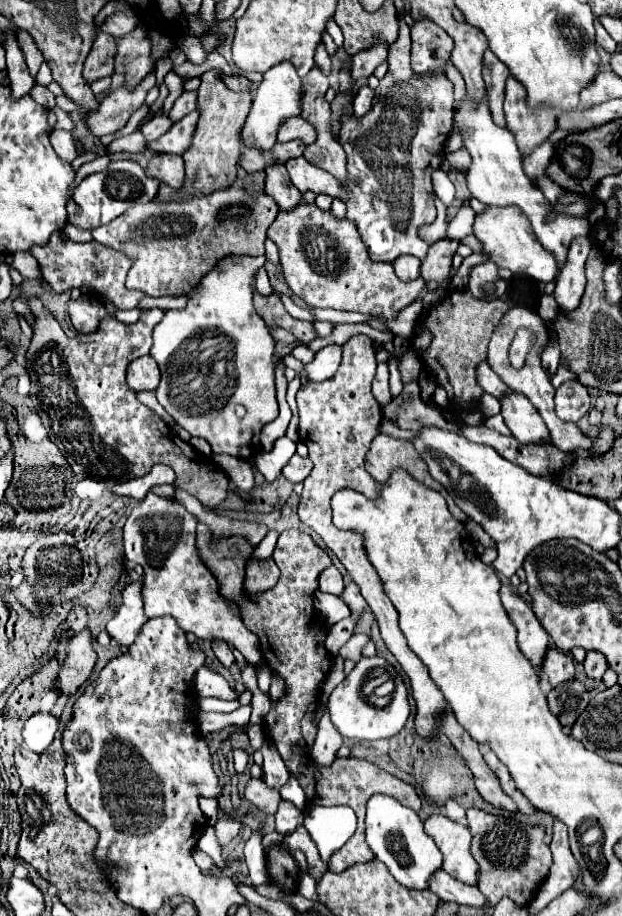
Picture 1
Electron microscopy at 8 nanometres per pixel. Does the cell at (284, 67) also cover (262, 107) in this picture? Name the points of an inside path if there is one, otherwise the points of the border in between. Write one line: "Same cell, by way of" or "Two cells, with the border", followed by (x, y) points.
Same cell, by way of (273, 87)

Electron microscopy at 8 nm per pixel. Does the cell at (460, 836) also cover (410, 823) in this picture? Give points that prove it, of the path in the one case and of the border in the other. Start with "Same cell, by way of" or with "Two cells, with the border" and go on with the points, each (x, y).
Two cells, with the border (423, 821), (425, 832), (433, 838), (437, 848), (441, 851), (442, 869)

